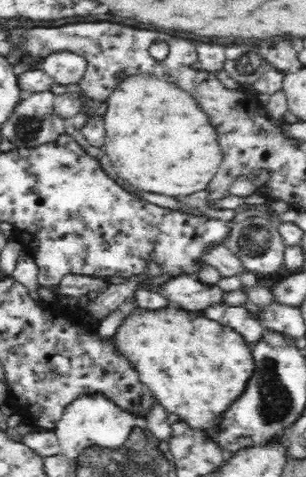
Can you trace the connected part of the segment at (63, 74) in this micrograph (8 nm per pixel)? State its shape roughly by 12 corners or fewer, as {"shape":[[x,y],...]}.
{"shape":[[62,51],[38,64],[59,85],[81,85],[84,57]]}

